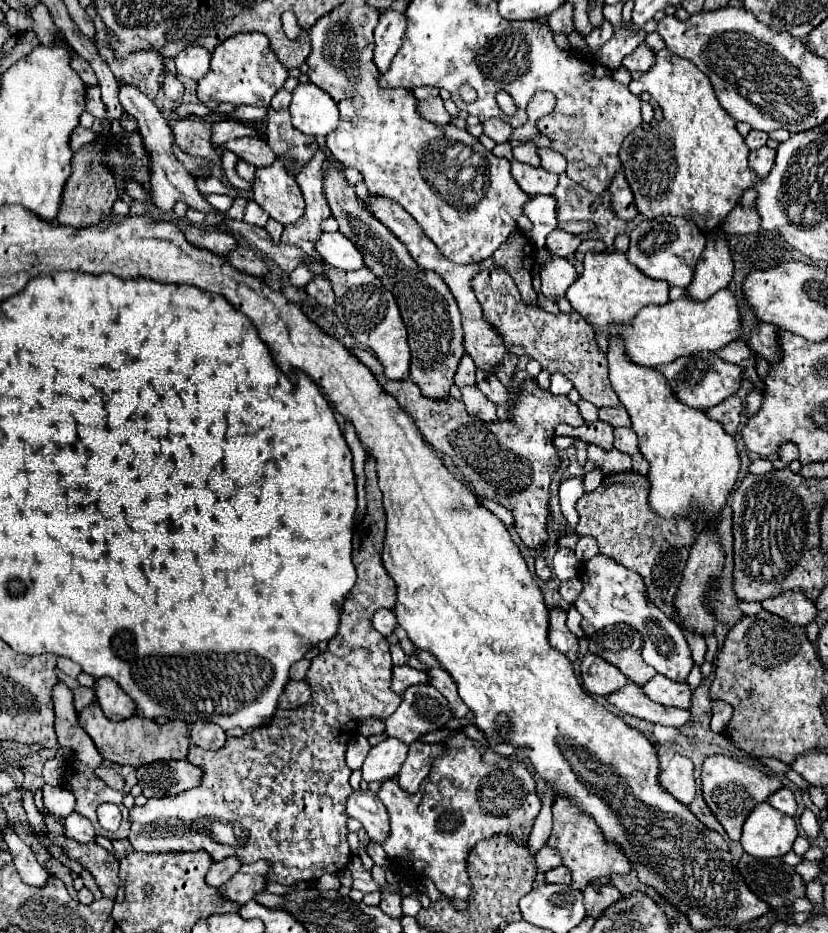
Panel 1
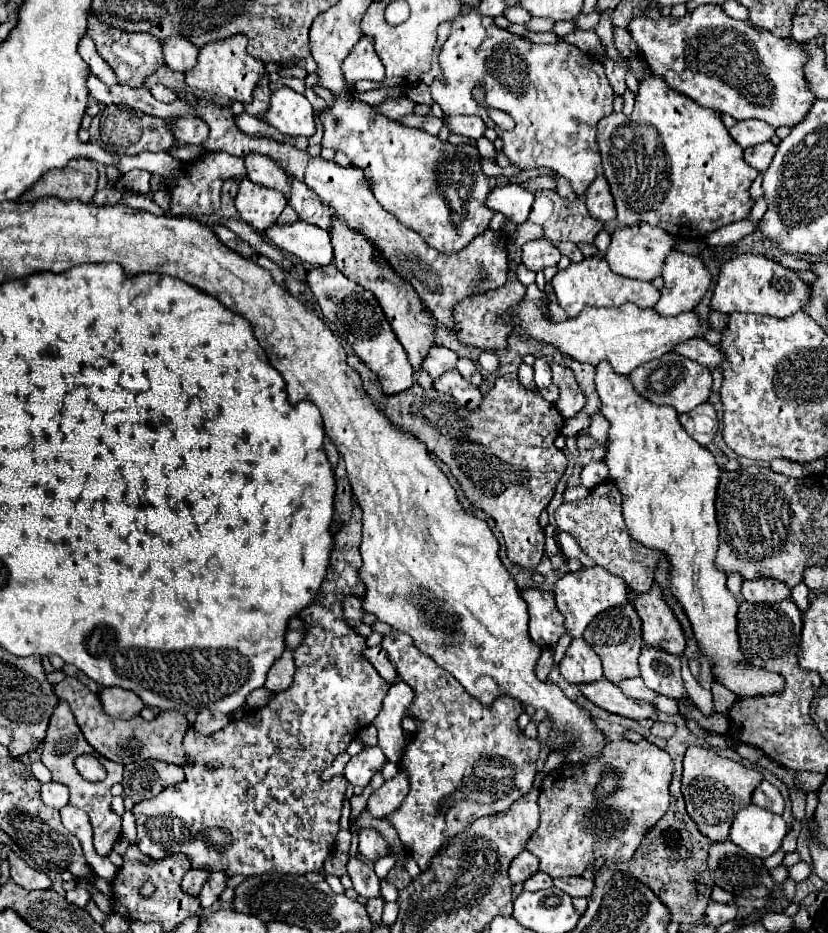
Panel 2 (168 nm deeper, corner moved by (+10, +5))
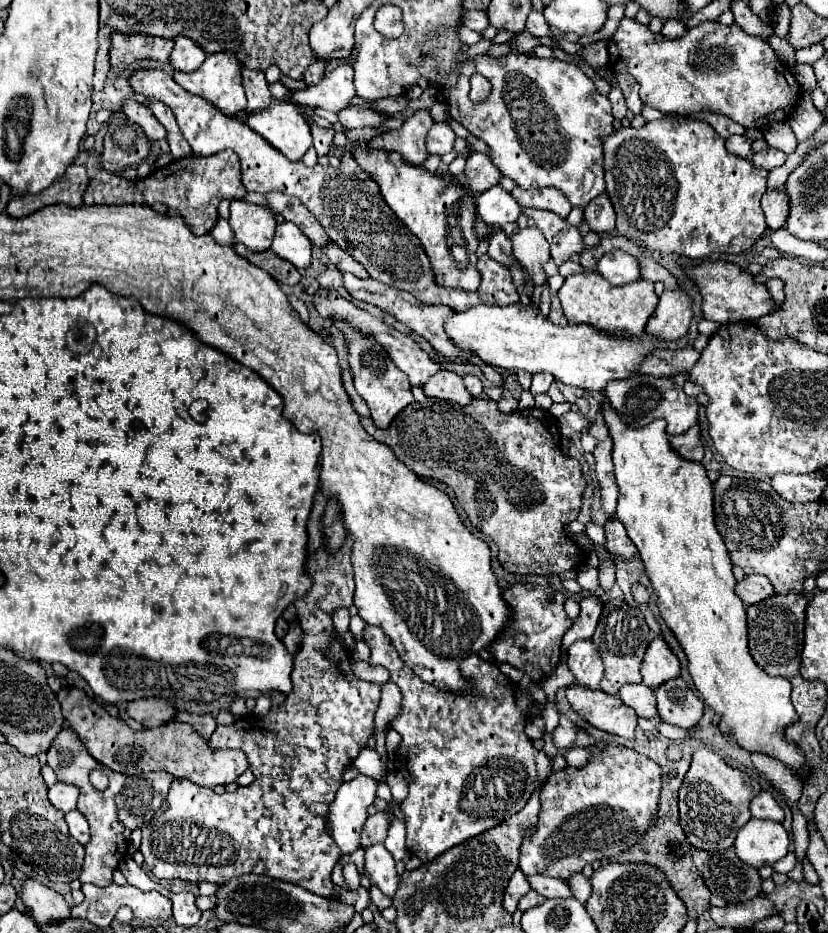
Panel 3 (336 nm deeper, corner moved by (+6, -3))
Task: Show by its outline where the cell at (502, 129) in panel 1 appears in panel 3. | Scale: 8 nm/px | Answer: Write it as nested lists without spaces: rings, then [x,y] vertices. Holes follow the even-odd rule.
[[[434,122],[430,132],[426,134],[426,150],[428,154],[438,154],[438,156],[444,156],[446,152],[452,150],[454,146],[454,132],[448,124],[444,122]]]

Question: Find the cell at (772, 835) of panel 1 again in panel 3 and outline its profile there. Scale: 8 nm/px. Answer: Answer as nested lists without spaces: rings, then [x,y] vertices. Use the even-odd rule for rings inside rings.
[[[750,818],[738,832],[734,848],[740,860],[752,868],[772,866],[788,854],[788,832],[780,822]]]

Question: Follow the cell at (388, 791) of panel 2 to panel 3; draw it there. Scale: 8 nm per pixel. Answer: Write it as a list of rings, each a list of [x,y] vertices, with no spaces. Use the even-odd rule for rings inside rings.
[[[374,814],[368,816],[362,832],[360,832],[360,846],[368,848],[372,844],[382,844],[388,834],[388,816],[386,814]]]

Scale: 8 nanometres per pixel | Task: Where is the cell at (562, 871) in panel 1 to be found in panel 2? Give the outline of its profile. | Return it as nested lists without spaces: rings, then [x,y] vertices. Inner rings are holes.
[[[536,872],[534,876],[530,876],[526,882],[524,882],[524,890],[530,890],[530,892],[536,892],[536,890],[544,890],[544,888],[552,888],[554,886],[554,878],[544,874],[544,872]]]

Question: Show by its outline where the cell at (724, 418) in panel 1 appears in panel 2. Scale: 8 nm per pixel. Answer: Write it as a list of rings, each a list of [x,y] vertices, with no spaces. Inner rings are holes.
[[[704,402],[696,406],[696,410],[690,410],[688,414],[680,414],[680,424],[686,426],[688,434],[696,438],[702,446],[710,444],[718,432],[718,418],[716,408],[710,402]]]

